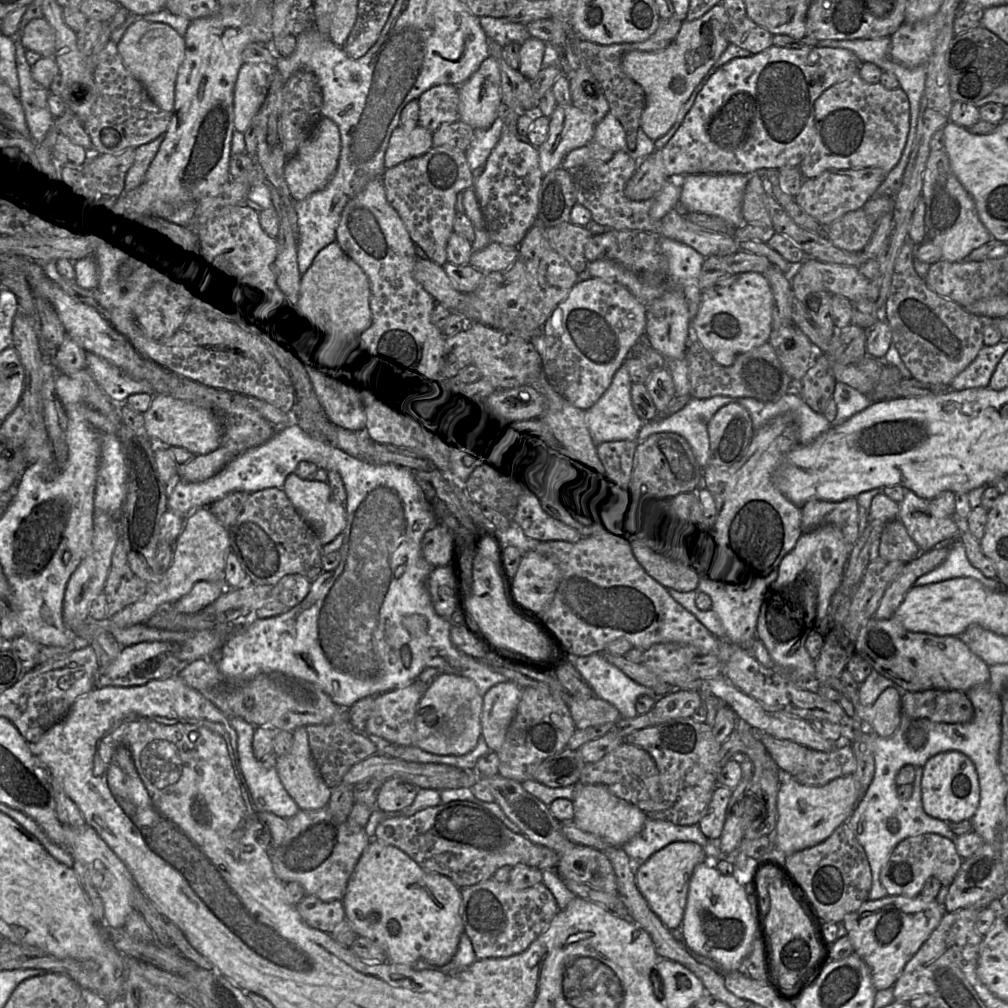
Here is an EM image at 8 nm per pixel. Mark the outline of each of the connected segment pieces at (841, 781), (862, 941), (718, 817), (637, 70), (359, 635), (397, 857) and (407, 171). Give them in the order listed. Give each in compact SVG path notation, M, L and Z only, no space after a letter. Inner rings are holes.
M782 773L777 797L777 824L773 835L785 855L813 847L845 823L858 802L857 784L852 775L836 778L823 786L805 786Z
M919 895L913 898L886 896L865 901L858 910L847 914L842 923L854 953L870 969L875 990L881 991L895 984L907 962L929 938L945 914L943 903L936 899L924 900Z
M717 785L705 815L698 823L700 830L709 839L718 840L721 836L732 790L728 787Z
M723 3L716 4L698 19L693 21L685 19L677 36L666 48L654 52L631 51L623 56L621 62L623 71L645 91L646 106L640 119L640 128L651 140L655 141L669 131L683 104L727 48L729 42L725 37L725 26L728 18Z
M294 423L279 431L266 443L237 455L217 474L205 481L192 483L182 481L178 478L178 476L174 477L173 482L168 485L170 489L168 492L168 509L181 515L188 516L193 510L197 510L201 507L209 507L214 501L231 492L243 491L252 493L265 488L283 488L287 477L291 473L295 473L299 463L304 460L313 462L319 467L312 476L315 480L327 481L327 471L335 470L340 474L345 485L347 493L347 499L345 502L346 527L344 529L344 542L342 547L339 549L342 555L341 562L336 569L332 571L323 571L317 578L315 578L312 581L310 591L305 599L295 607L287 610L285 613L267 619L252 617L247 620L242 620L243 625L238 628L221 647L223 657L222 660L216 664L219 670L228 677L242 680L249 680L260 673L272 671L286 673L317 685L329 695L336 705L343 709L350 708L357 701L365 697L376 697L384 692L410 685L411 683L415 682L417 677L428 667L434 667L440 672L464 676L473 680L476 683L478 691L482 697L492 686L498 683L506 682L508 679L504 675L489 668L487 665L483 664L481 660L466 655L452 643L450 639L450 631L452 627L451 621L439 616L433 607L426 582L434 567L424 558L421 550L421 542L425 533L440 523L448 514L445 510L443 510L441 503L435 500L434 489L425 488L418 480L415 473L409 468L395 463L374 464L367 462L330 444L324 439L316 438L308 434L297 423ZM409 614L420 614L426 618L427 631L424 635L416 637L404 627L403 618Z
M372 839L362 853L348 881L342 903L345 909L345 917L351 923L354 930L359 936L367 937L378 944L387 954L388 960L386 962L412 966L415 961L422 960L433 965L445 965L450 962L456 954L460 936L464 932L464 924L461 916L462 897L460 888L447 876L424 870L417 862L399 848L384 844L376 839Z
M451 146L432 147L420 157L385 170L381 181L387 202L413 244L427 259L444 266L447 263L447 241L453 233L457 194L475 184L465 153Z

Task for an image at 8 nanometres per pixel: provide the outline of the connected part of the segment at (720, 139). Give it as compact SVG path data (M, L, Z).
M772 45L749 57L733 58L710 76L676 133L665 147L654 151L656 165L667 177L799 167L811 146L816 99L829 87L859 72L860 64L847 49L817 46L792 49Z

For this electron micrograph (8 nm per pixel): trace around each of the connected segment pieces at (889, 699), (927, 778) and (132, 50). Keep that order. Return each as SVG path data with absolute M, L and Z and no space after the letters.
M886 688L872 706L857 705L855 716L861 722L867 722L878 736L890 737L900 724L900 693L895 688Z
M946 751L929 758L923 766L921 802L924 812L946 823L970 820L980 797L979 781L971 759L959 751Z
M136 21L118 43L123 64L147 90L162 110L174 110L175 86L180 65L184 60L185 41L172 27L164 23Z

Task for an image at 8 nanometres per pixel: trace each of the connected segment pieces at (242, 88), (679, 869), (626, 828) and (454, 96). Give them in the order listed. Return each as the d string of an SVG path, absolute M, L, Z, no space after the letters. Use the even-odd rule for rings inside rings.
M244 63L239 69L234 86L234 126L243 133L251 124L265 100L270 75L259 66Z
M672 842L652 854L635 871L637 888L650 909L670 930L680 927L687 902L690 878L696 866L708 861L703 847L695 842Z
M582 784L574 787L574 822L578 828L603 838L611 846L621 847L643 828L647 814L630 802L612 794L603 784Z
M456 85L433 86L422 93L417 100L419 126L432 133L442 124L459 120L459 93Z

